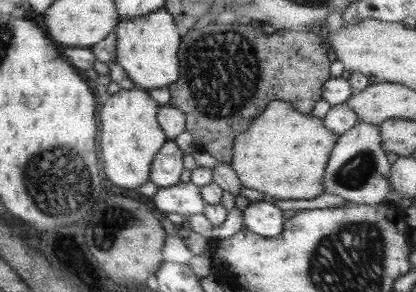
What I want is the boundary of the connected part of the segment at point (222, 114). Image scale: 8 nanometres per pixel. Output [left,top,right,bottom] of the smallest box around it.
[168,22,329,164]

